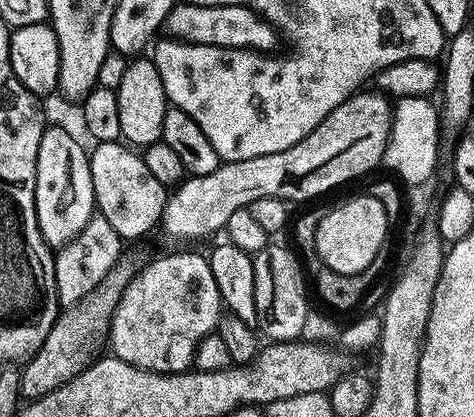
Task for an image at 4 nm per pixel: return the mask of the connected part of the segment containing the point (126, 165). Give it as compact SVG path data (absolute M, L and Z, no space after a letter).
M103 141L92 146L89 166L93 180L93 200L96 208L115 227L122 239L141 237L158 227L165 215L167 187L147 171L144 156L137 157L132 148L121 141Z

